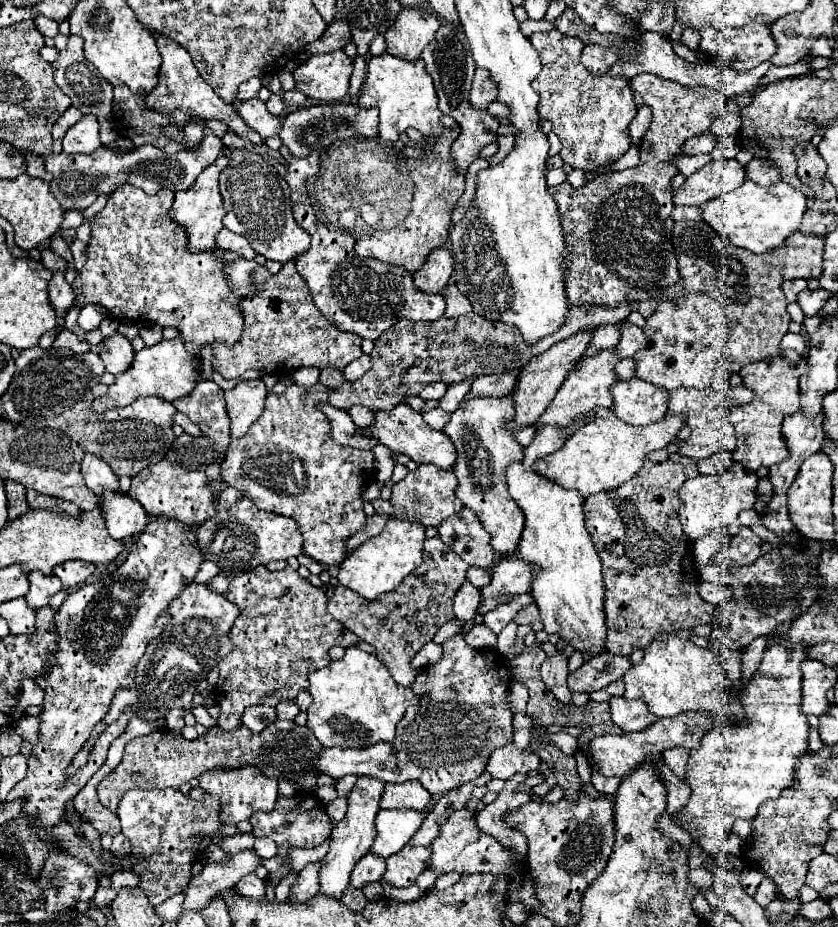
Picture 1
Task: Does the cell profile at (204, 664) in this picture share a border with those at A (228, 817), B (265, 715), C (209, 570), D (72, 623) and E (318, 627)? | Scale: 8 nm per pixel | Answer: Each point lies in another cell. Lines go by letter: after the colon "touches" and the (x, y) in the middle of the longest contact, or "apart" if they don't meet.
A: apart
B: apart
C: touches (200, 582)
D: touches (120, 690)
E: touches (231, 627)

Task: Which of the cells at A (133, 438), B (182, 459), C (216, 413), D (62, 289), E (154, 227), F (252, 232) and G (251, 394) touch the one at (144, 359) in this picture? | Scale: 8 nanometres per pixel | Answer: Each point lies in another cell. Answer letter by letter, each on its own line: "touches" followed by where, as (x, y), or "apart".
A: touches (132, 401)
B: apart
C: touches (188, 394)
D: apart
E: touches (186, 348)
F: apart
G: apart

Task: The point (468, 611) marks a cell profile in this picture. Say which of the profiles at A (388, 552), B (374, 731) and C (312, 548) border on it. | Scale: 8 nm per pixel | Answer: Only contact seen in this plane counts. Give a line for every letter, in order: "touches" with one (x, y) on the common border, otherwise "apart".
A: apart
B: apart
C: apart

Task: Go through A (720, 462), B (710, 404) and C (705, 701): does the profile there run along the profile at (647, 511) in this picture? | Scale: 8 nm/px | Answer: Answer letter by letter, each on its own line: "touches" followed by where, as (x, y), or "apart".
A: touches (696, 466)
B: touches (686, 456)
C: touches (659, 637)

